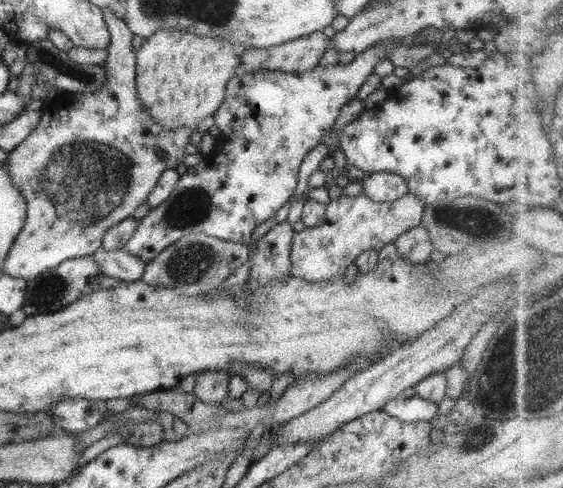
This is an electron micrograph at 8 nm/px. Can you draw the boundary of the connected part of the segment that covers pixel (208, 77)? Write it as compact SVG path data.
M164 28L144 41L136 53L136 91L145 110L167 130L195 129L201 120L210 121L212 114L223 104L227 83L239 70L242 49L248 46L225 42L212 36L196 36L188 30Z

